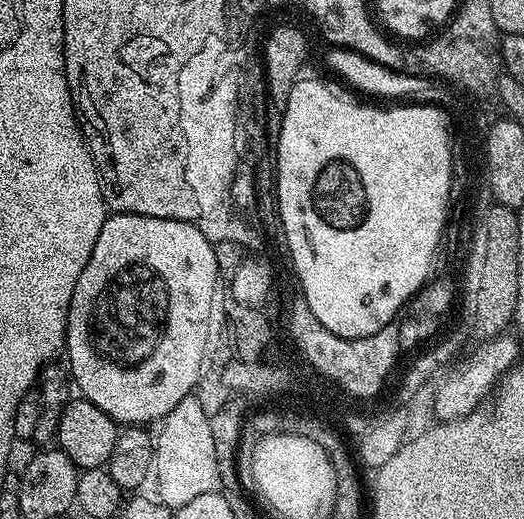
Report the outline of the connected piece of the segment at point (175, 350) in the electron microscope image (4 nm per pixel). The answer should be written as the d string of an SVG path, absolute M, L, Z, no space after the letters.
M110 213L99 232L99 240L95 240L95 252L91 252L91 260L87 260L87 268L79 272L79 280L71 296L69 323L65 329L65 350L67 355L69 354L67 370L76 389L77 386L81 389L78 390L80 397L95 404L95 408L107 412L107 416L111 416L118 424L149 424L145 422L157 424L168 419L173 414L175 404L179 404L179 400L186 398L186 390L189 390L189 386L193 386L193 378L197 378L197 362L201 362L203 352L201 343L205 342L207 301L215 292L217 268L215 246L204 238L203 233L194 223L138 214Z

